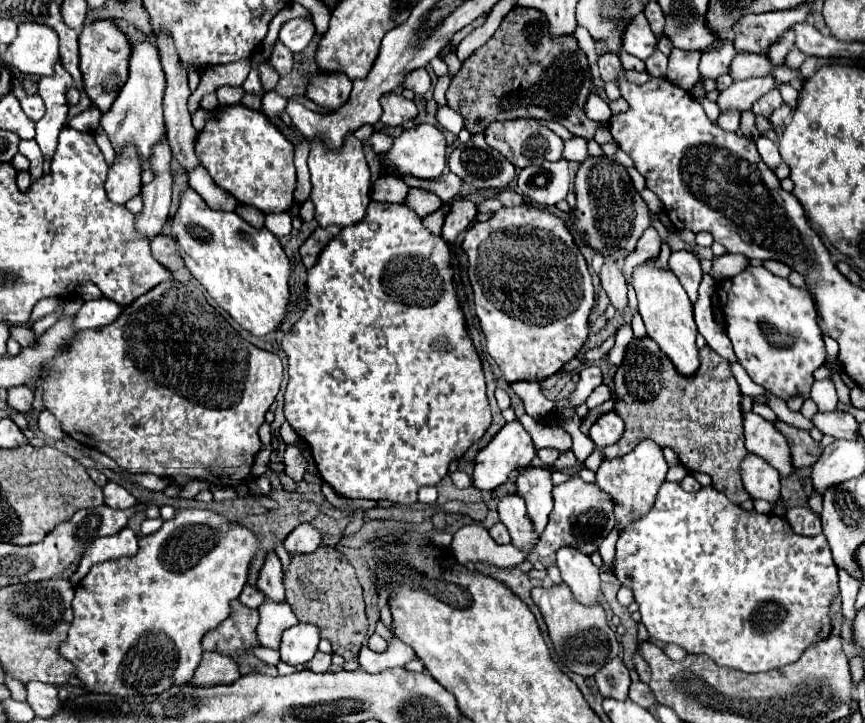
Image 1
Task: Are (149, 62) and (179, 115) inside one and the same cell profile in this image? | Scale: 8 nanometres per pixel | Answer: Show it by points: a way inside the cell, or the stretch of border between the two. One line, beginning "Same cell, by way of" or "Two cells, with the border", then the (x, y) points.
Two cells, with the border (157, 47), (161, 58), (161, 67), (162, 70), (165, 72), (166, 81), (163, 95), (163, 115), (166, 125), (166, 135)

